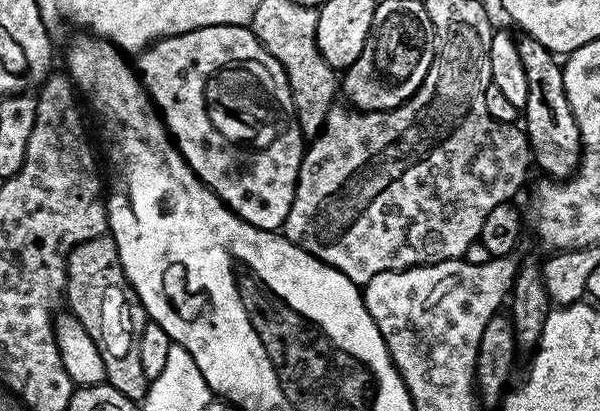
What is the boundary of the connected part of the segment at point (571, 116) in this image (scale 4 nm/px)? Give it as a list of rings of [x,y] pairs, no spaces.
[[[528,37],[520,40],[519,55],[523,57],[523,69],[527,69],[529,82],[527,105],[523,108],[523,130],[529,139],[532,162],[536,166],[538,163],[548,178],[564,181],[577,172],[581,163],[581,134],[575,113],[571,113],[571,101],[567,101],[567,89],[563,89],[562,64],[552,51]]]

